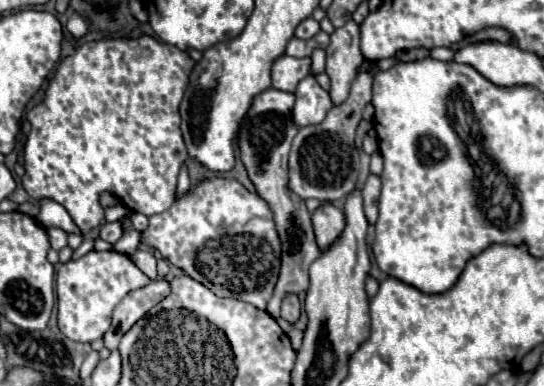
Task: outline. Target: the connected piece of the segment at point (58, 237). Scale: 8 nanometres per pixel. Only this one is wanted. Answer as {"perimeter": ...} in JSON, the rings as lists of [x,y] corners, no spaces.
{"perimeter":[[[49,228],[47,234],[49,234],[49,242],[51,242],[53,250],[61,250],[63,246],[67,246],[67,232],[63,232],[59,228]]]}

